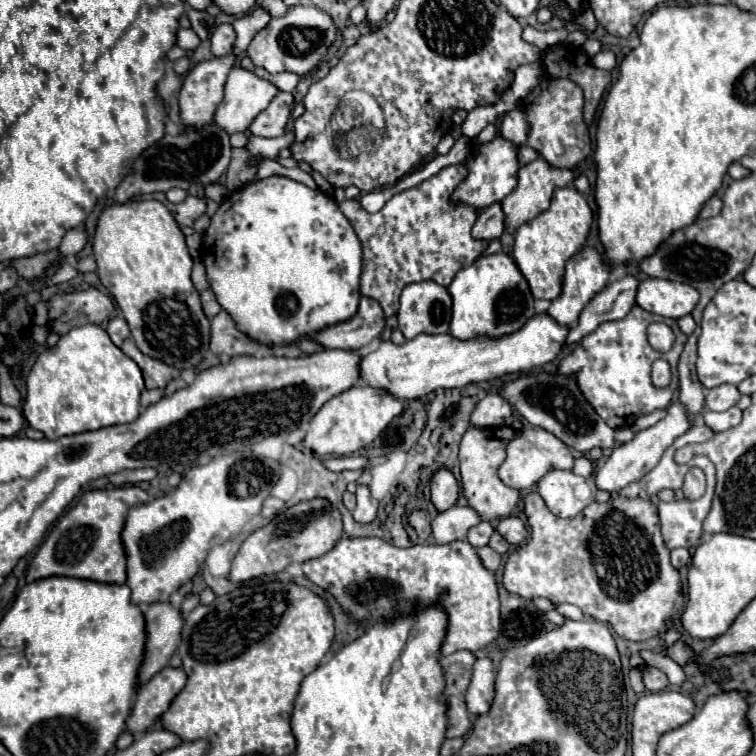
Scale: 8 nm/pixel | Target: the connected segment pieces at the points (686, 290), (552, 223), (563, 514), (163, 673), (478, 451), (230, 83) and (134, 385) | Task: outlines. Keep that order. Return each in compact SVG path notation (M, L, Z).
M646 278L638 284L636 304L646 312L666 318L682 318L692 312L700 294L682 282L670 282L660 278Z
M570 186L570 188L556 188L552 206L516 230L512 256L518 270L528 280L534 298L552 300L560 294L564 264L584 246L590 224L592 224L592 210L586 198L576 188Z
M552 470L538 482L538 494L544 498L550 512L560 518L572 518L596 498L592 478L576 476L570 470Z
M162 668L156 676L152 676L150 682L146 682L132 704L130 716L126 720L126 730L132 734L140 734L146 728L150 728L162 712L168 710L172 698L184 688L188 676L184 668Z
M508 426L504 428L470 428L460 442L460 476L462 476L462 494L468 500L468 506L478 512L478 516L486 522L500 520L508 516L518 504L518 490L508 488L498 478L498 466L504 462L506 444L516 436L516 432Z
M234 66L228 74L224 98L214 114L214 120L228 134L244 132L250 122L268 108L278 92L280 90L270 80L264 80L242 66Z
M86 324L80 328L72 328L72 332L60 336L56 346L46 348L36 358L26 378L26 388L28 394L24 400L24 418L32 428L44 432L48 440L56 440L60 436L80 434L136 420L136 416L140 414L140 392L144 390L144 380L138 364L112 344L104 328L96 324Z

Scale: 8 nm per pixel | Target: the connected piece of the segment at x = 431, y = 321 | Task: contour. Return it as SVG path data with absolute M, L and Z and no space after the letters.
M434 280L408 284L400 294L398 328L410 340L418 334L446 334L452 298Z

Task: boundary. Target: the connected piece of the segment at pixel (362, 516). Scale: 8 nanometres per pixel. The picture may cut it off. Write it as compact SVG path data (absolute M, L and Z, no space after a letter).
M358 486L356 490L356 510L352 512L354 514L354 520L358 522L372 522L376 518L376 510L378 510L378 500L372 498L370 494L370 488L368 486Z

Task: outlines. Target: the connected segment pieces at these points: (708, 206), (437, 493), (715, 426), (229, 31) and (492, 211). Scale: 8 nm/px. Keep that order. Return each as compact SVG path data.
M712 196L712 198L702 206L700 218L712 218L712 216L716 216L720 210L722 210L722 200L720 200L718 196Z
M438 468L430 478L432 504L438 510L448 510L450 506L456 504L458 494L460 494L460 488L458 488L454 474L448 468Z
M730 408L726 412L704 412L704 424L712 430L712 432L724 432L728 428L734 428L736 424L740 424L740 416L742 410L740 408Z
M220 24L212 34L212 54L214 56L228 56L234 48L234 28L230 24Z
M492 204L486 210L482 210L478 214L476 224L472 226L472 238L476 240L494 240L500 238L500 234L504 232L504 214L500 204Z

